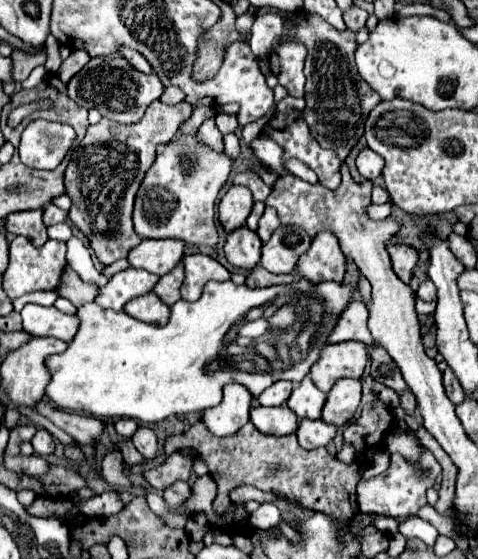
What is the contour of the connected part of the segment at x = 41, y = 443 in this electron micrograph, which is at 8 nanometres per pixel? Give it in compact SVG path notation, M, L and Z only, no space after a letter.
M40 429L34 437L32 437L32 447L36 451L36 455L40 457L48 457L54 453L54 437L46 431L46 429Z

